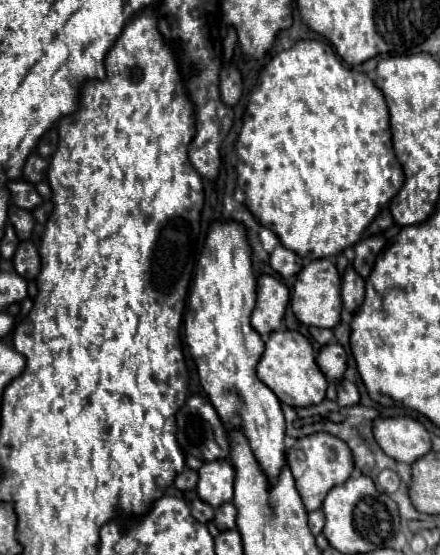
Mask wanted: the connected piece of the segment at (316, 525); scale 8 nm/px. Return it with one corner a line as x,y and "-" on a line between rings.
318,509
318,511
312,511
312,513
308,513
308,525
310,525
310,531
312,531
312,535
318,535
318,533
322,533
322,529
324,529
324,513

